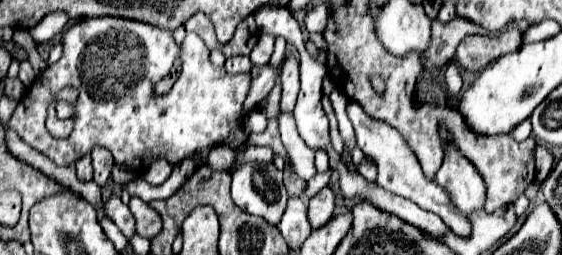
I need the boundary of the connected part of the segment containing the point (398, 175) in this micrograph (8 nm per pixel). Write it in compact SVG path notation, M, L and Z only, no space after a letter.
M349 101L347 115L349 115L351 123L353 123L353 129L355 129L355 135L357 135L357 145L361 147L361 151L367 157L371 157L377 163L377 169L379 169L377 183L383 189L387 189L387 191L391 191L391 193L395 193L395 195L399 195L403 199L409 199L409 201L417 203L421 209L439 215L443 219L443 223L457 237L467 239L471 235L471 221L469 221L469 217L461 215L461 211L457 211L455 203L451 201L449 193L443 187L439 187L435 181L427 181L425 179L425 175L421 171L421 165L417 163L417 157L413 155L413 151L405 143L405 139L393 127L389 127L387 123L371 119L369 115L365 115L361 105L357 105L355 101Z

